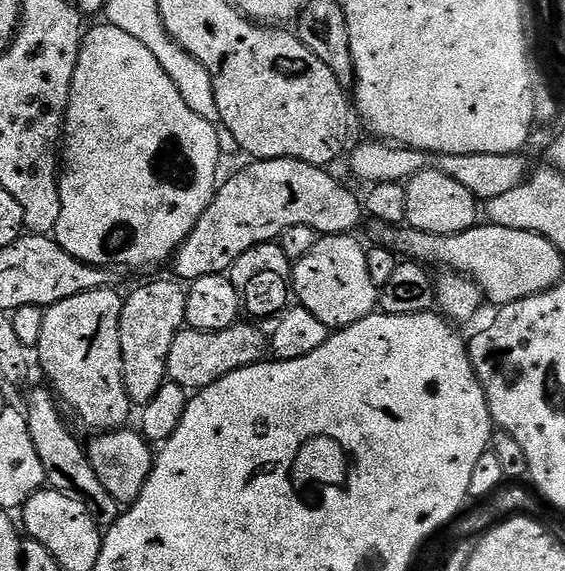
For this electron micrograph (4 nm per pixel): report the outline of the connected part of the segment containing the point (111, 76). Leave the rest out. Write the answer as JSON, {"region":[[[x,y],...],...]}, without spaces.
{"region":[[[108,21],[102,23],[102,27],[84,32],[71,81],[63,128],[63,162],[59,167],[61,208],[55,238],[71,257],[93,267],[168,264],[217,194],[217,166],[223,158],[221,142],[216,126],[183,101],[183,93],[163,73],[155,53],[143,41],[135,41],[131,33],[123,33]]]}

